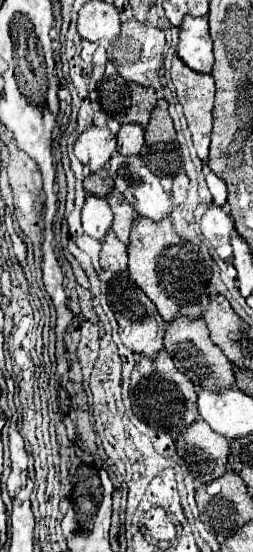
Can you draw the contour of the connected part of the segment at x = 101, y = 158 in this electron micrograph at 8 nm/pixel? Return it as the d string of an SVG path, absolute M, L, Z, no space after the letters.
M90 127L74 143L76 157L92 173L98 173L100 169L104 169L110 163L114 151L116 151L116 137L106 127L104 129Z

